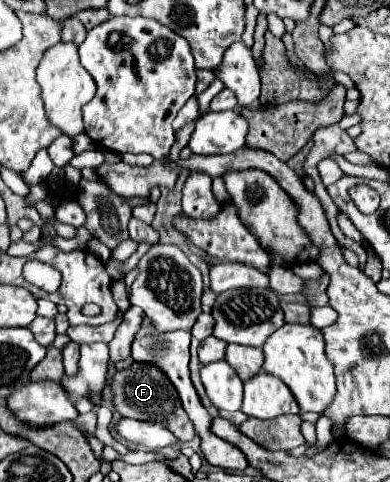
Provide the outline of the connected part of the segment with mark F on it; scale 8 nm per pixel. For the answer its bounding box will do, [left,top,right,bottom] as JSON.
[112,361,198,441]

